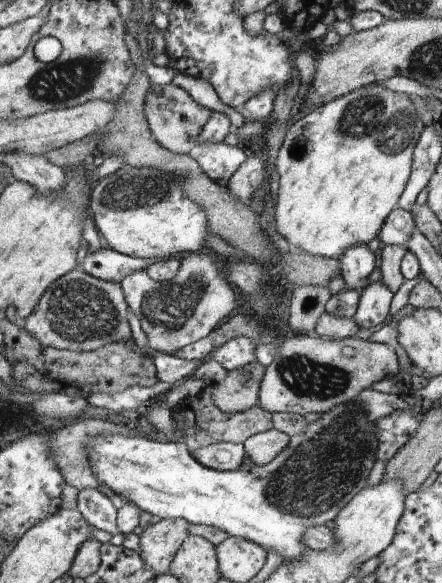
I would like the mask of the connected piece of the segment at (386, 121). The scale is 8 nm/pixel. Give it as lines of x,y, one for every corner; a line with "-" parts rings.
381,83
321,105
292,124
277,158
280,185
275,209
277,231
289,244
292,254
340,259
351,246
379,239
410,180
415,146
425,130
411,95
391,92

